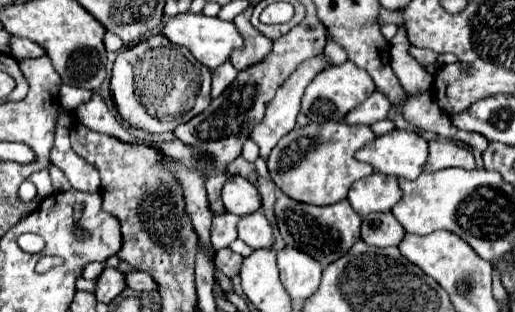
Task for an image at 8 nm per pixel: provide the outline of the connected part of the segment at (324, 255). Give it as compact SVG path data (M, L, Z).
M280 195L274 205L274 215L278 223L278 231L288 247L294 247L298 251L308 253L316 261L320 261L324 267L332 261L340 259L348 249L360 239L360 223L362 217L350 207L350 203L344 199L342 203L330 205L330 207L316 207L306 205L290 199L288 195Z

